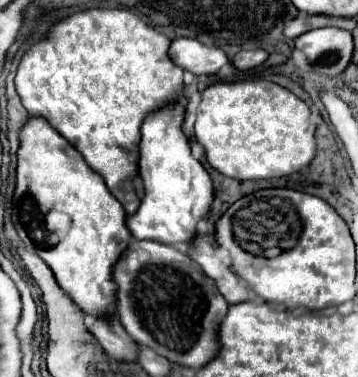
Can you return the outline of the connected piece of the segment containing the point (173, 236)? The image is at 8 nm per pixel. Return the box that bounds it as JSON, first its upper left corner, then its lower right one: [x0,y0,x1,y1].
[128,98,214,244]

